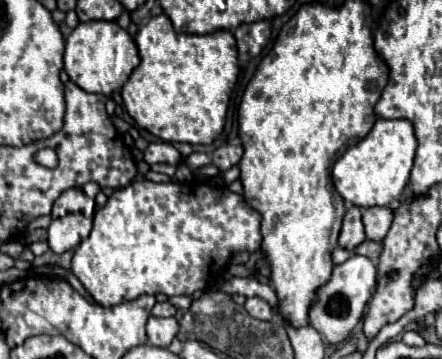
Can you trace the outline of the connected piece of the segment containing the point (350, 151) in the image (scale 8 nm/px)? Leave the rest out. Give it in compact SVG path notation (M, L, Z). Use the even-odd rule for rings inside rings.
M377 118L371 132L361 142L347 148L333 166L333 184L339 196L359 208L391 206L395 200L401 200L413 168L415 146L417 142L411 122Z

